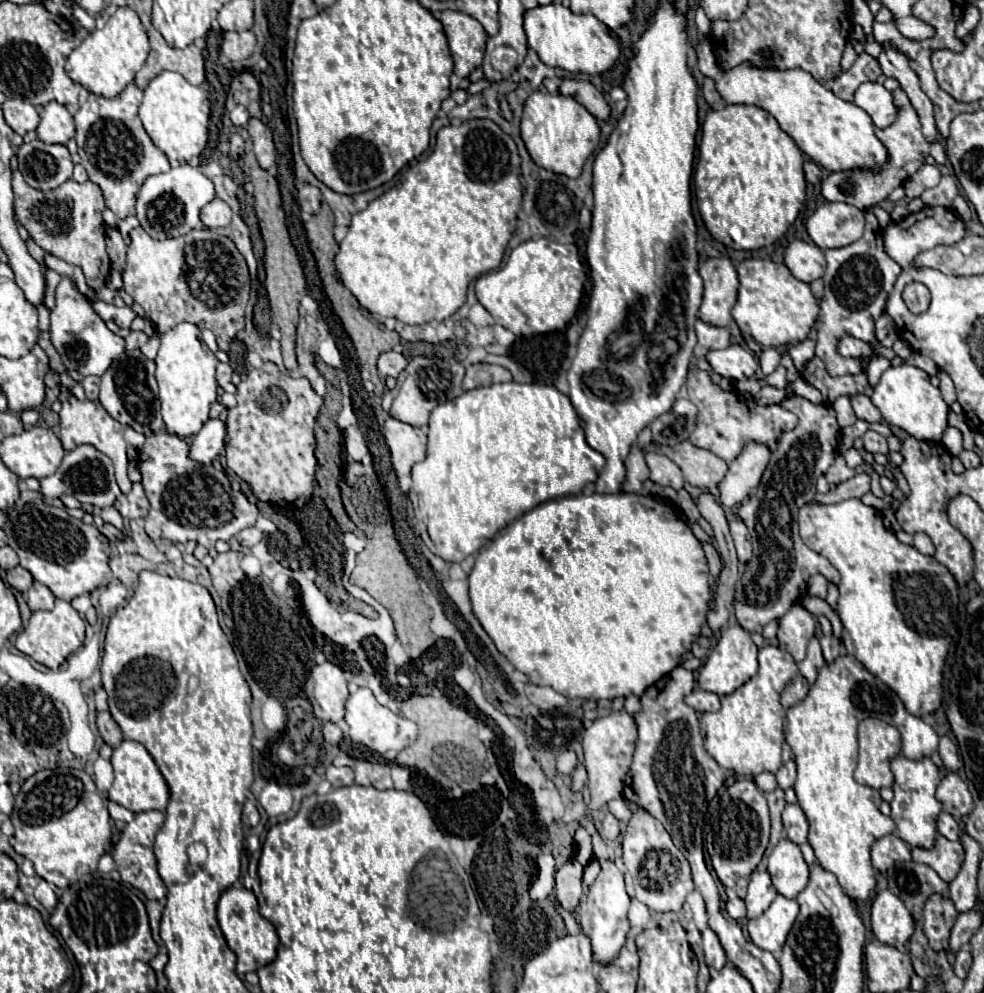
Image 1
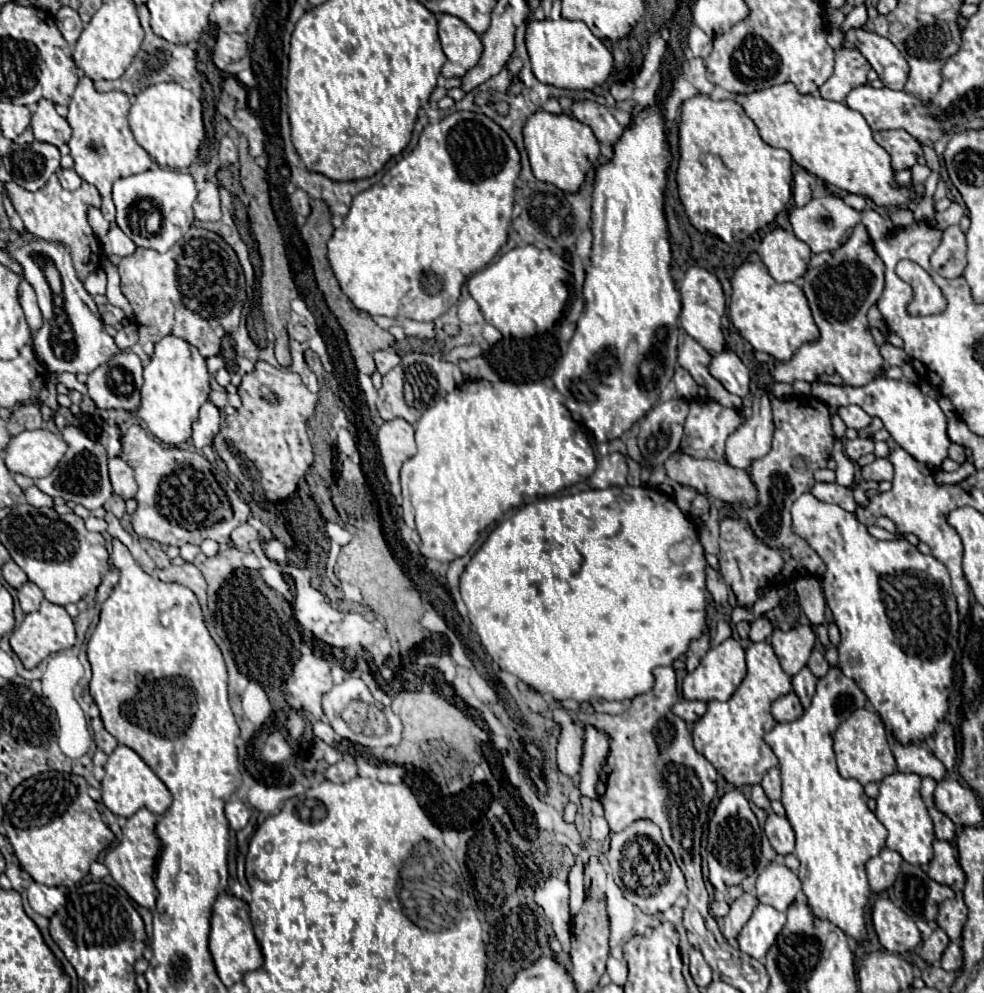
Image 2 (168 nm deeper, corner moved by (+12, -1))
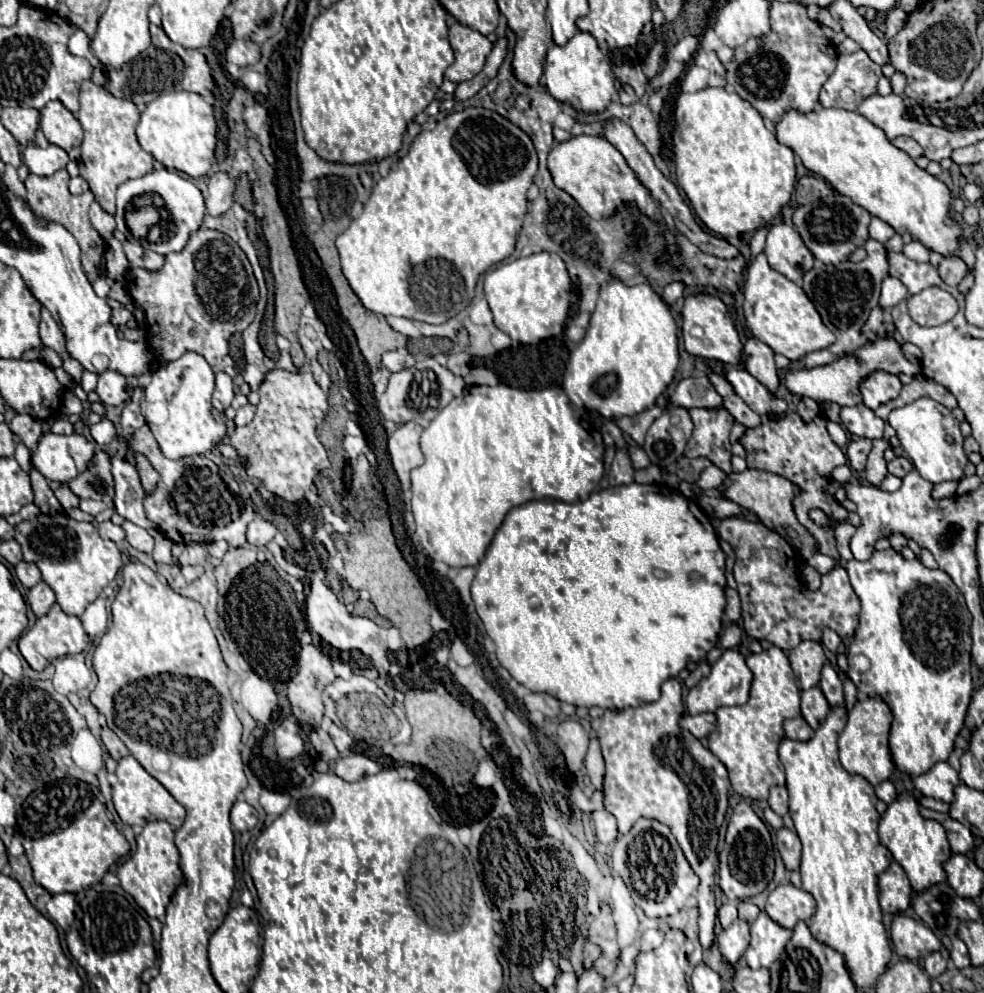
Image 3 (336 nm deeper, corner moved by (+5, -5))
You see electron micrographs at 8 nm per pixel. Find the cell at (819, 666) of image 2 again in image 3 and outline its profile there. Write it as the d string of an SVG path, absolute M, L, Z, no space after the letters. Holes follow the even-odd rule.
M826 665L822 669L822 679L820 679L820 689L826 697L826 701L832 705L832 707L838 707L840 703L844 703L844 693L842 693L842 681L838 679L838 673Z

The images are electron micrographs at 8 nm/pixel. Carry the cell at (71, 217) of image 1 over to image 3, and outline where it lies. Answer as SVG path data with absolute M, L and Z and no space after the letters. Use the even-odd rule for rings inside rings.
M62 169L62 171L56 171L54 175L50 175L50 177L40 177L40 175L32 175L30 173L30 177L24 181L26 183L26 189L28 189L28 199L26 199L26 203L30 205L30 209L38 215L38 217L42 217L42 219L46 219L46 221L56 221L56 223L62 223L72 235L74 235L74 239L78 241L78 245L80 245L80 249L82 249L82 267L84 267L84 271L86 271L86 275L88 275L88 279L90 281L94 281L94 279L98 279L98 271L100 271L100 261L102 261L102 253L106 251L106 243L104 243L104 239L98 235L98 231L92 227L92 223L90 223L90 219L88 219L88 207L90 207L90 203L94 201L94 195L92 195L92 191L86 191L86 193L82 193L82 195L78 195L78 197L74 197L70 191L68 191L68 171L66 169Z

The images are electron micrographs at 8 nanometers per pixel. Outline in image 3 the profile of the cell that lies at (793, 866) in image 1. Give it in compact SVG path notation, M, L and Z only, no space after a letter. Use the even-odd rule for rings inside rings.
M792 883L778 885L766 901L766 913L774 923L780 923L784 929L794 929L798 921L810 921L816 911L816 901L804 889L794 887Z

